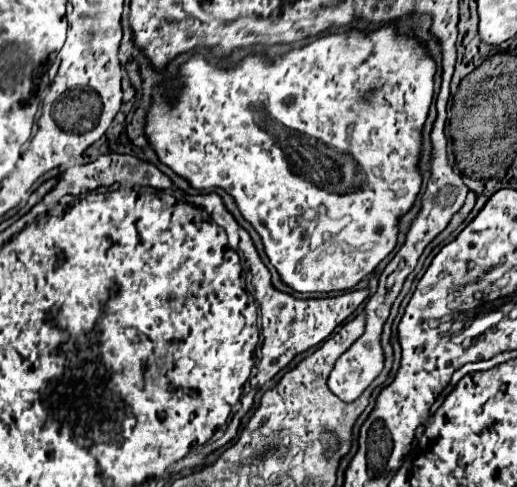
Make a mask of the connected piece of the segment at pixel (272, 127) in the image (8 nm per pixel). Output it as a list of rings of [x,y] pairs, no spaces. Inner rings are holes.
[[[384,26],[384,28],[376,30],[370,36],[360,34],[355,29],[346,31],[346,34],[326,33],[310,42],[310,44],[306,44],[304,48],[292,50],[284,58],[276,60],[272,66],[266,64],[260,58],[246,58],[244,64],[240,64],[236,70],[220,70],[220,68],[210,66],[202,56],[194,56],[180,68],[179,80],[183,85],[183,89],[173,103],[170,103],[166,95],[166,86],[158,85],[154,88],[154,102],[152,102],[152,108],[150,108],[148,118],[146,118],[146,136],[152,144],[152,148],[156,150],[158,158],[166,166],[170,166],[178,176],[186,178],[194,188],[198,188],[198,190],[224,188],[230,196],[234,196],[242,216],[260,234],[272,266],[278,270],[282,280],[292,290],[296,290],[296,292],[338,292],[338,290],[348,290],[348,288],[354,288],[366,274],[370,274],[394,250],[396,238],[398,238],[398,226],[396,226],[398,218],[404,212],[410,210],[410,206],[412,206],[412,202],[414,202],[414,198],[420,190],[422,178],[416,170],[416,162],[418,162],[418,154],[420,154],[422,124],[428,116],[428,108],[430,108],[432,94],[434,94],[434,80],[432,80],[434,72],[436,72],[436,64],[434,64],[434,60],[428,58],[426,50],[420,44],[416,44],[414,38],[404,38],[404,36],[396,34],[392,26]],[[262,90],[266,90],[266,96],[268,96],[266,108],[264,108],[264,104],[258,102],[258,96],[260,96]],[[320,204],[326,206],[330,218],[350,216],[352,220],[350,220],[348,226],[344,226],[340,230],[340,234],[322,236],[322,244],[316,246],[316,248],[310,248],[310,236],[302,234],[302,230],[304,230],[302,212],[308,210],[308,208],[316,210]],[[290,218],[296,218],[296,222],[298,222],[296,228],[290,228]]]

